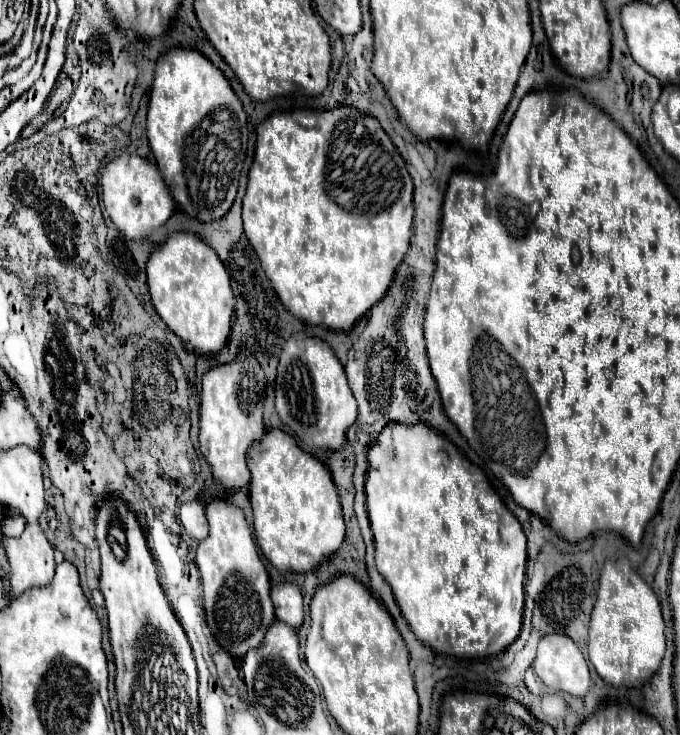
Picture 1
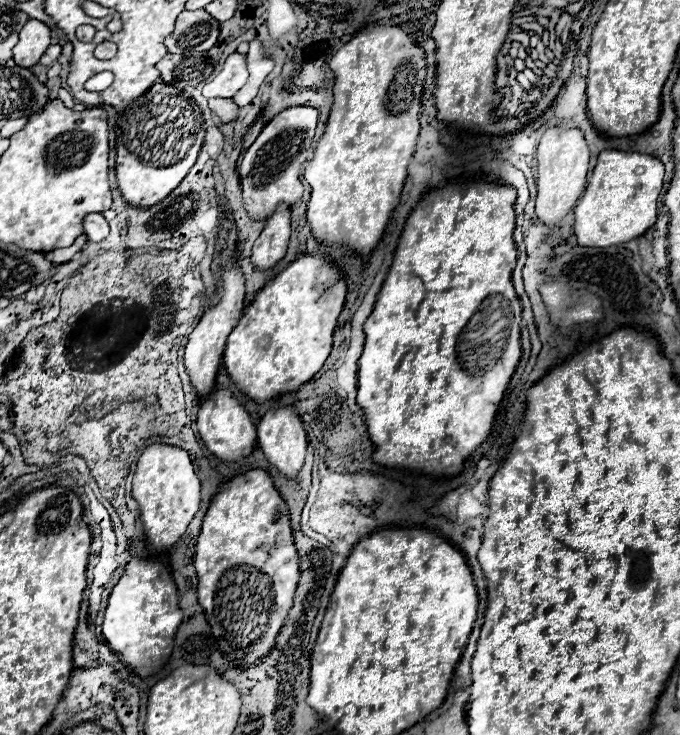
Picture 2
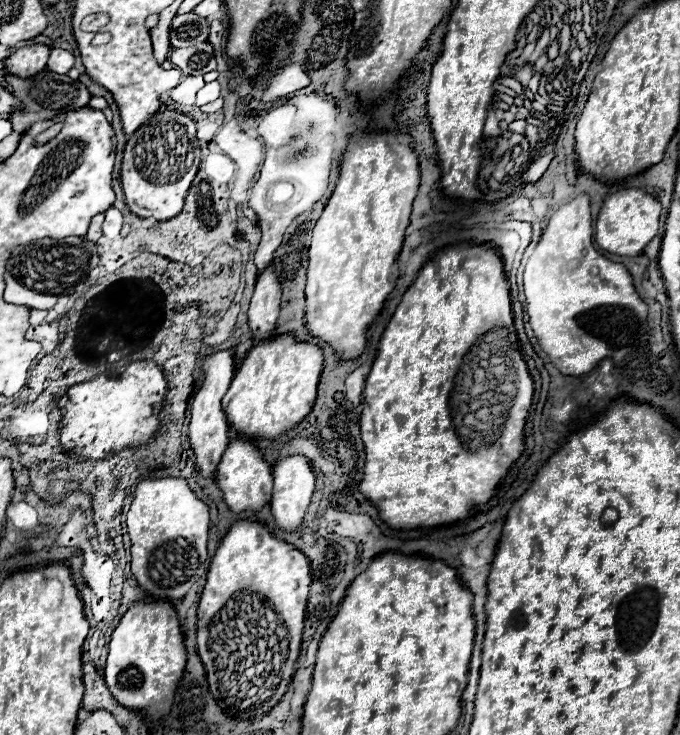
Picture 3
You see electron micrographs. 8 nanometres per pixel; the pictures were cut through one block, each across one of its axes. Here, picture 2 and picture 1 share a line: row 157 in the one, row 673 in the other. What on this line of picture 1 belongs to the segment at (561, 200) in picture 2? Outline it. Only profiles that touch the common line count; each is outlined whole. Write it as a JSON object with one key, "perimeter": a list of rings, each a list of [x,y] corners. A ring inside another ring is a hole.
{"perimeter":[[[546,634],[538,644],[534,670],[550,690],[584,696],[590,686],[588,664],[566,634]]]}

